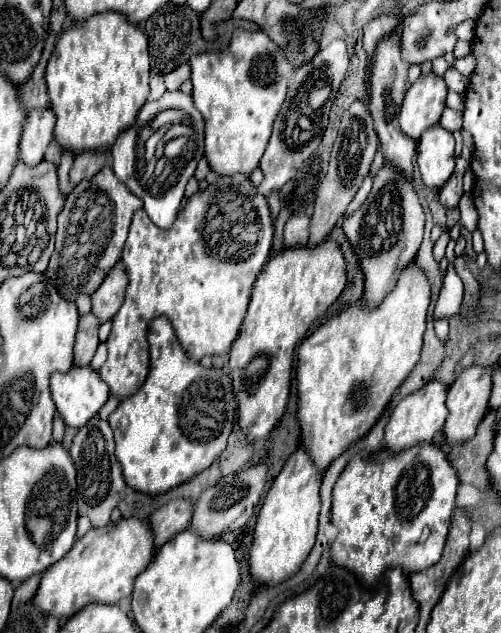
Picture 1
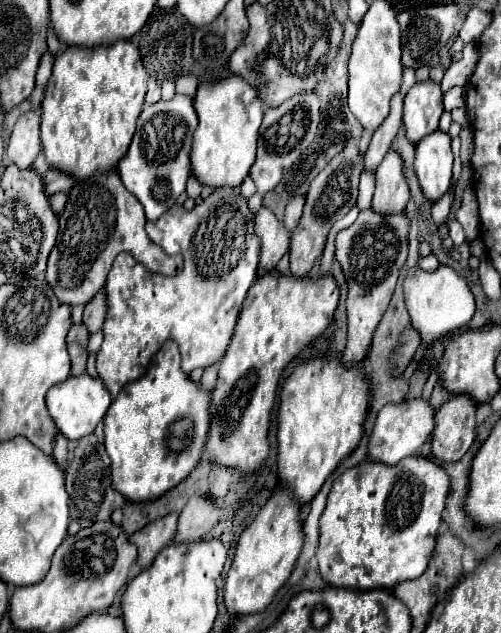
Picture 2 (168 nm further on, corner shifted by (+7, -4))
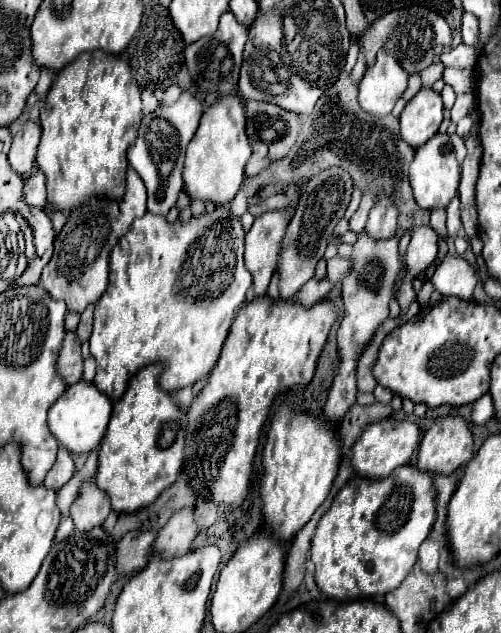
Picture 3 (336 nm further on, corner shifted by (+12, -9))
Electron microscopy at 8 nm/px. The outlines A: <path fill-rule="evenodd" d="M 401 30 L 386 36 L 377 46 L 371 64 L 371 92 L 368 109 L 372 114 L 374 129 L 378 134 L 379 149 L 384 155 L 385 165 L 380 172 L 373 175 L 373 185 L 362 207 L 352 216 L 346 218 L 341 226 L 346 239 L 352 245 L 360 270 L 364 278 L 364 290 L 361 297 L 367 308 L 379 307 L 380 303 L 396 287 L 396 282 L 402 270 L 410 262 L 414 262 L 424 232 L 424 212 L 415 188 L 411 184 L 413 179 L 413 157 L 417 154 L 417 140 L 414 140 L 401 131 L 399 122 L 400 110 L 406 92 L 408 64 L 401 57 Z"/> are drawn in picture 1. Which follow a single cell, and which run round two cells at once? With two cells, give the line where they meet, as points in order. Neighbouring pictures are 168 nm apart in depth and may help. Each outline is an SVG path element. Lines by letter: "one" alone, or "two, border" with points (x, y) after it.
A: two, border (385, 164), (388, 163), (397, 167), (410, 180)

